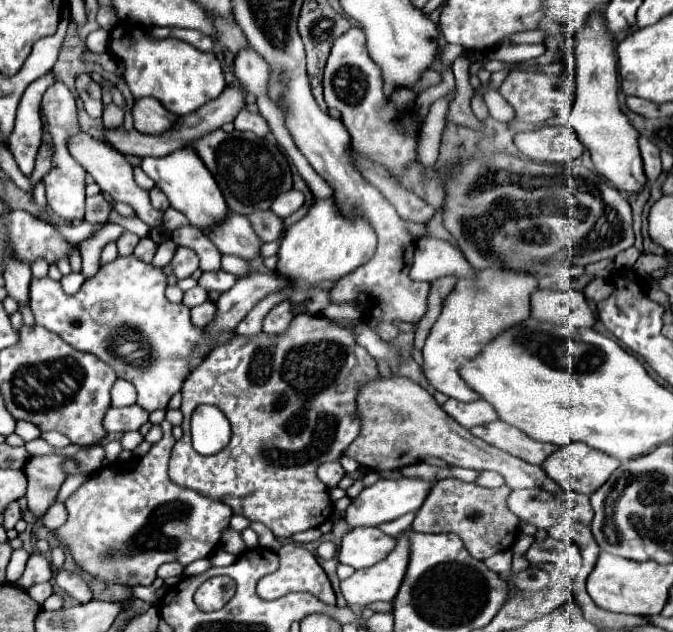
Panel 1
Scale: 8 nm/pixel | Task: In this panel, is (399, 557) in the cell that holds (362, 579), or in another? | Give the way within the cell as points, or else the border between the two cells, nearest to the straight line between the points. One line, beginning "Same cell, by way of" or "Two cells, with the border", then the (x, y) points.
Same cell, by way of (393, 574)

